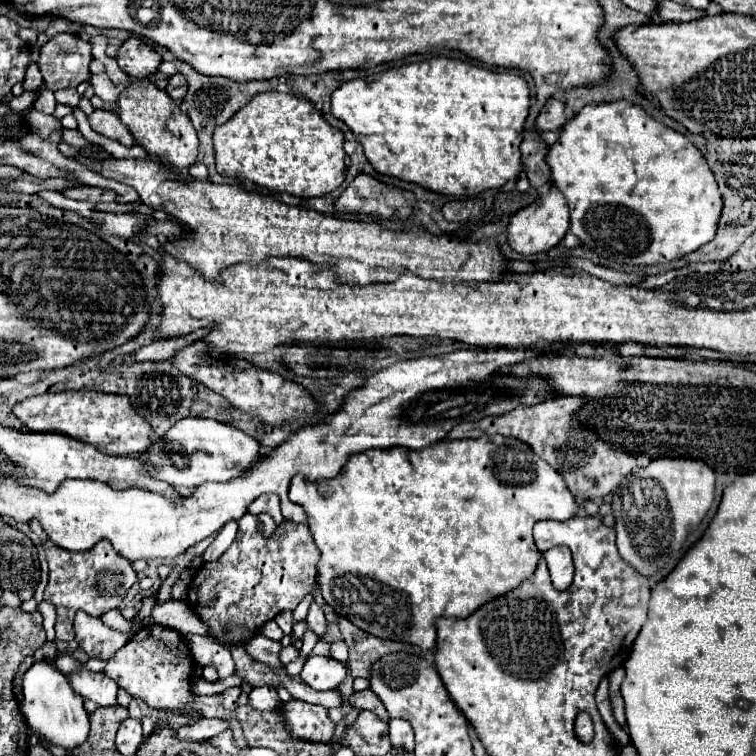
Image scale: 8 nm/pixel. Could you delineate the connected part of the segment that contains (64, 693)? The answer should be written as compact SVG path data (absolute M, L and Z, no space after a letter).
M35 661L23 677L23 703L21 711L31 725L31 729L49 739L53 745L61 745L63 749L73 749L81 745L89 735L89 717L83 707L83 697L73 691L69 679L57 671L57 667L49 661Z

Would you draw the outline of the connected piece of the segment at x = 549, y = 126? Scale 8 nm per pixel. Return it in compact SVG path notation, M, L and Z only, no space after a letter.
M551 97L537 117L537 131L541 131L541 133L543 131L559 131L565 123L567 123L565 103L561 99Z

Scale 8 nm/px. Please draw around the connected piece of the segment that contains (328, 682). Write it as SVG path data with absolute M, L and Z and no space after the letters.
M309 657L301 671L301 679L317 691L335 689L345 679L345 675L347 667L331 657Z

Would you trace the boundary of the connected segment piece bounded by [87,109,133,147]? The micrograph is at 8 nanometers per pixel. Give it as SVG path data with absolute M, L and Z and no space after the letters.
M95 109L87 119L89 119L89 125L93 131L119 141L125 147L133 145L133 135L127 131L127 125L123 125L115 113L105 111L105 109Z

